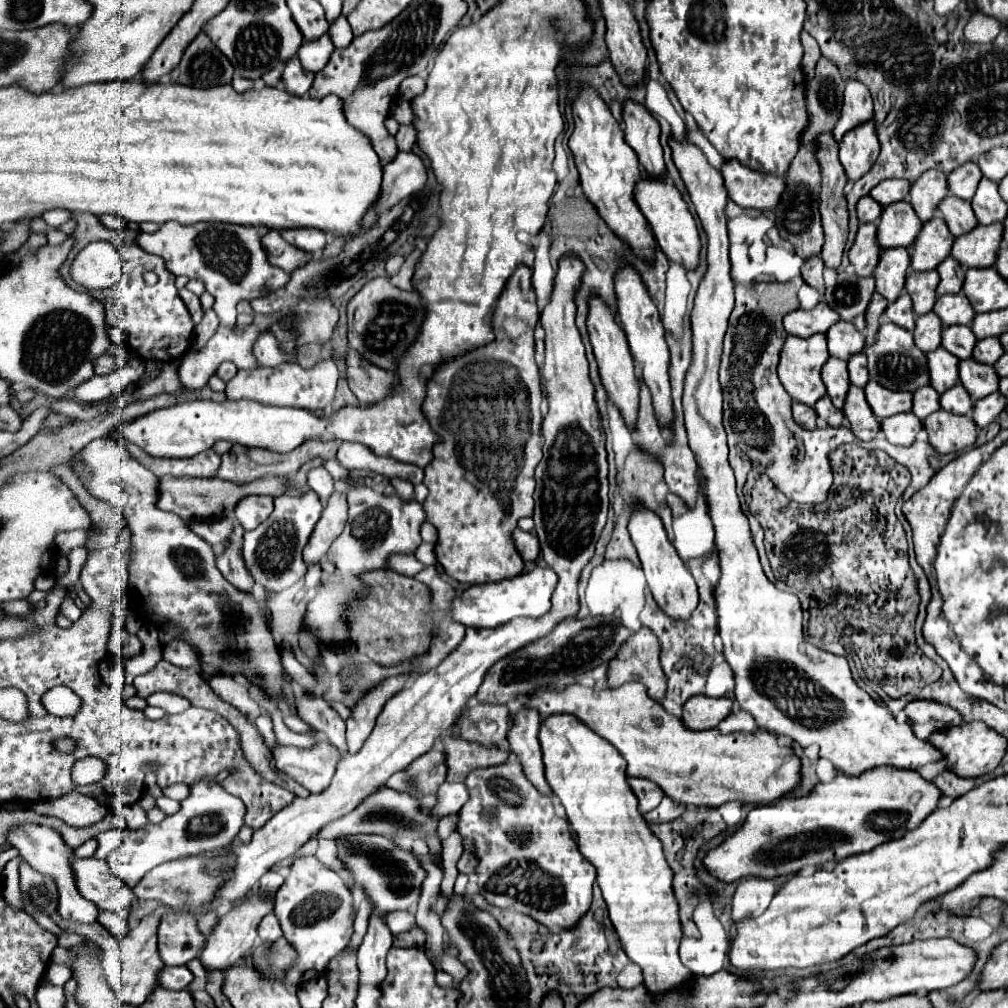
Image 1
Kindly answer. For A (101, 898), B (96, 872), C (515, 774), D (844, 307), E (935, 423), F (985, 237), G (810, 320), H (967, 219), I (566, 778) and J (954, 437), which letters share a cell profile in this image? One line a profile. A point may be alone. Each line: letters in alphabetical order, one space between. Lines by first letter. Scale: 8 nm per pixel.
A B
C
D
E J
F
G
H
I

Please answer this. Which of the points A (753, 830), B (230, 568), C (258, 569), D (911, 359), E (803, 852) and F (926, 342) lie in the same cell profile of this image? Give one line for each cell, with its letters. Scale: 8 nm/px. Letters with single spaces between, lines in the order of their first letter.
A E
B
C
D
F

